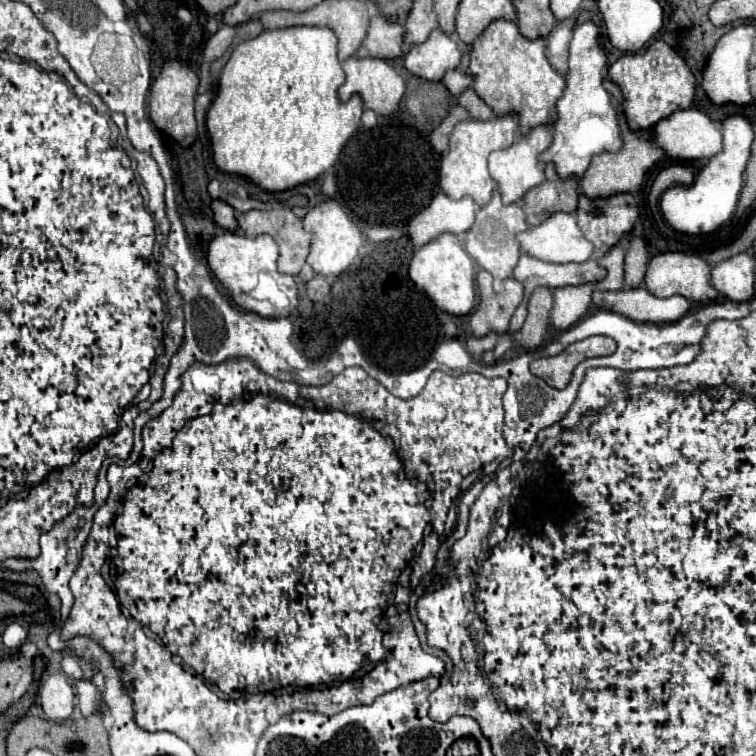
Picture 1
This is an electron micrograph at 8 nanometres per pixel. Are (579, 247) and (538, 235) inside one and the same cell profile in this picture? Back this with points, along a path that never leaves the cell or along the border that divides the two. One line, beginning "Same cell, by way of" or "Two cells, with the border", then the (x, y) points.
Same cell, by way of (558, 240)

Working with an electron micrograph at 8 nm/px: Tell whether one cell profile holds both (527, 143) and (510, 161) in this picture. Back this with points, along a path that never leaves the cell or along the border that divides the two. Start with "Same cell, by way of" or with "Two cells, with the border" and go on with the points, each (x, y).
Same cell, by way of (519, 155)

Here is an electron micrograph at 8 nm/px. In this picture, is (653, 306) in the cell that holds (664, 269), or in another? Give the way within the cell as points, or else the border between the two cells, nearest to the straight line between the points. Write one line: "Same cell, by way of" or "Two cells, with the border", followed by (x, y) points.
Two cells, with the border (644, 286), (654, 296), (667, 298), (680, 295), (691, 301), (693, 305)

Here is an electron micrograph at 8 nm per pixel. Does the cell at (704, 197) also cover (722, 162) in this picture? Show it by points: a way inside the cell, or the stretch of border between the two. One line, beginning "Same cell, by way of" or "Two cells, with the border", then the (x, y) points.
Same cell, by way of (722, 177)

